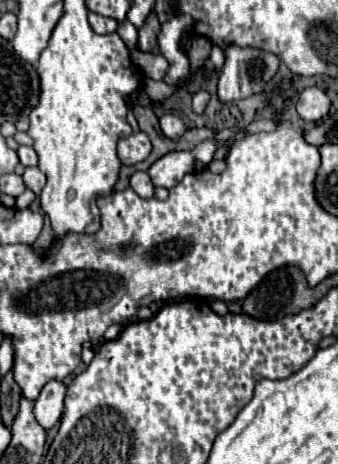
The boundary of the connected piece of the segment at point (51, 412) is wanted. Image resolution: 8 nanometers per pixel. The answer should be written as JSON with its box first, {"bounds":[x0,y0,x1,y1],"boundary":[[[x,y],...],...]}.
{"bounds":[33,380,67,430],"boundary":[[[51,380],[43,386],[33,412],[37,416],[37,422],[45,430],[49,430],[61,418],[65,396],[67,396],[67,386],[61,380]]]}

